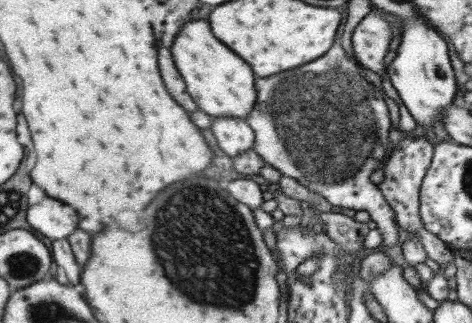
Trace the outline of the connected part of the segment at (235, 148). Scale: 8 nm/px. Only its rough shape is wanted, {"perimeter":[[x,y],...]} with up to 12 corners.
{"perimeter":[[211,117],[211,133],[232,159],[253,149],[243,118]]}

